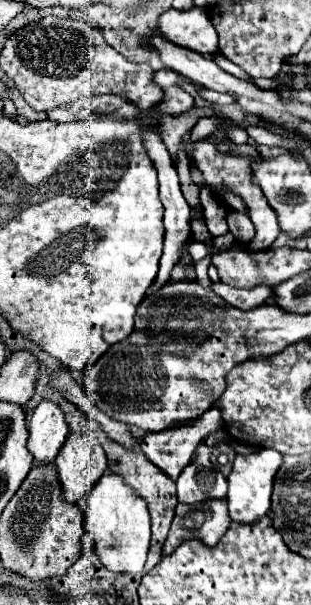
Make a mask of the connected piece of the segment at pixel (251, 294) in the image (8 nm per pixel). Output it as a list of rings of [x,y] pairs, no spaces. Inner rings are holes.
[[[218,281],[218,283],[212,283],[212,291],[242,311],[254,309],[254,307],[266,303],[268,297],[272,297],[272,287],[266,287],[266,285],[256,285],[252,289],[236,289],[236,287],[230,287],[230,285]]]

